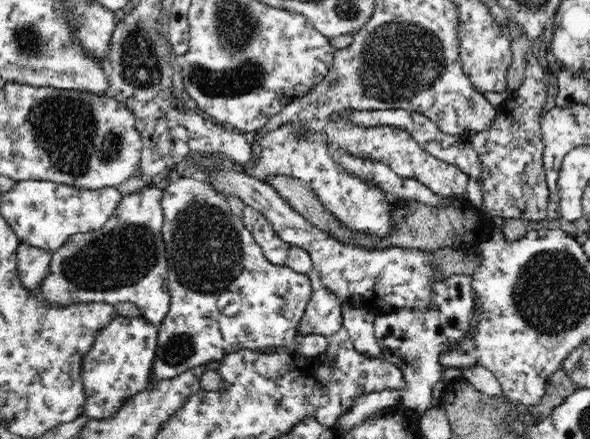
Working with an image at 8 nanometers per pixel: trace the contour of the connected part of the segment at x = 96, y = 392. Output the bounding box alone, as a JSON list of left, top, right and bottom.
[81,315,158,419]

